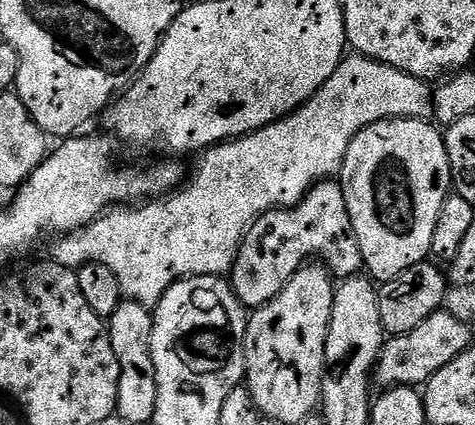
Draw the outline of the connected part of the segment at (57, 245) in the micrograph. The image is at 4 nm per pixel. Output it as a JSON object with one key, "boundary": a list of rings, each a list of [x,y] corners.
{"boundary":[[[346,54],[335,73],[327,77],[317,94],[298,111],[264,127],[262,131],[254,131],[241,139],[209,148],[200,156],[201,164],[193,180],[180,189],[140,205],[118,205],[86,227],[54,238],[52,262],[74,269],[88,263],[107,265],[107,269],[111,269],[119,280],[121,294],[128,302],[152,309],[157,306],[163,293],[167,293],[167,289],[171,289],[171,285],[180,279],[228,276],[233,270],[243,237],[258,217],[268,211],[276,211],[278,207],[294,207],[316,183],[340,176],[347,149],[351,149],[351,141],[360,131],[367,129],[367,125],[375,125],[384,119],[432,120],[433,97],[434,88],[426,80],[369,59],[366,55]]]}

